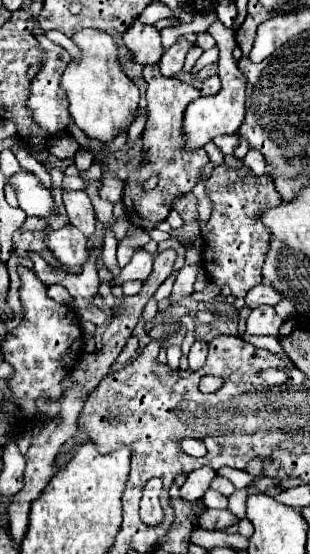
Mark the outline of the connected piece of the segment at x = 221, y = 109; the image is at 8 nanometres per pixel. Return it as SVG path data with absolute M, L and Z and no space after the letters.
M215 20L209 30L207 30L219 48L219 78L223 88L219 94L213 96L199 96L191 106L185 110L185 122L183 122L183 138L185 138L185 148L195 150L203 148L207 142L211 142L219 134L235 134L243 122L245 116L245 78L237 70L237 60L233 58L233 48L235 44L235 32L231 28L225 28L219 20Z

